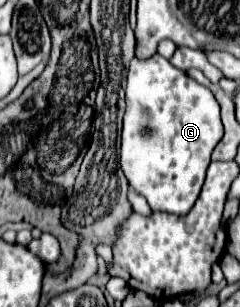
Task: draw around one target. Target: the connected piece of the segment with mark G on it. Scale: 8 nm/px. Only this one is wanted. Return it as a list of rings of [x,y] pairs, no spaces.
[[[160,54],[148,60],[132,60],[126,86],[120,166],[128,184],[148,200],[154,212],[184,216],[192,210],[204,184],[210,154],[220,138],[220,106],[208,88],[170,66],[170,60]]]

